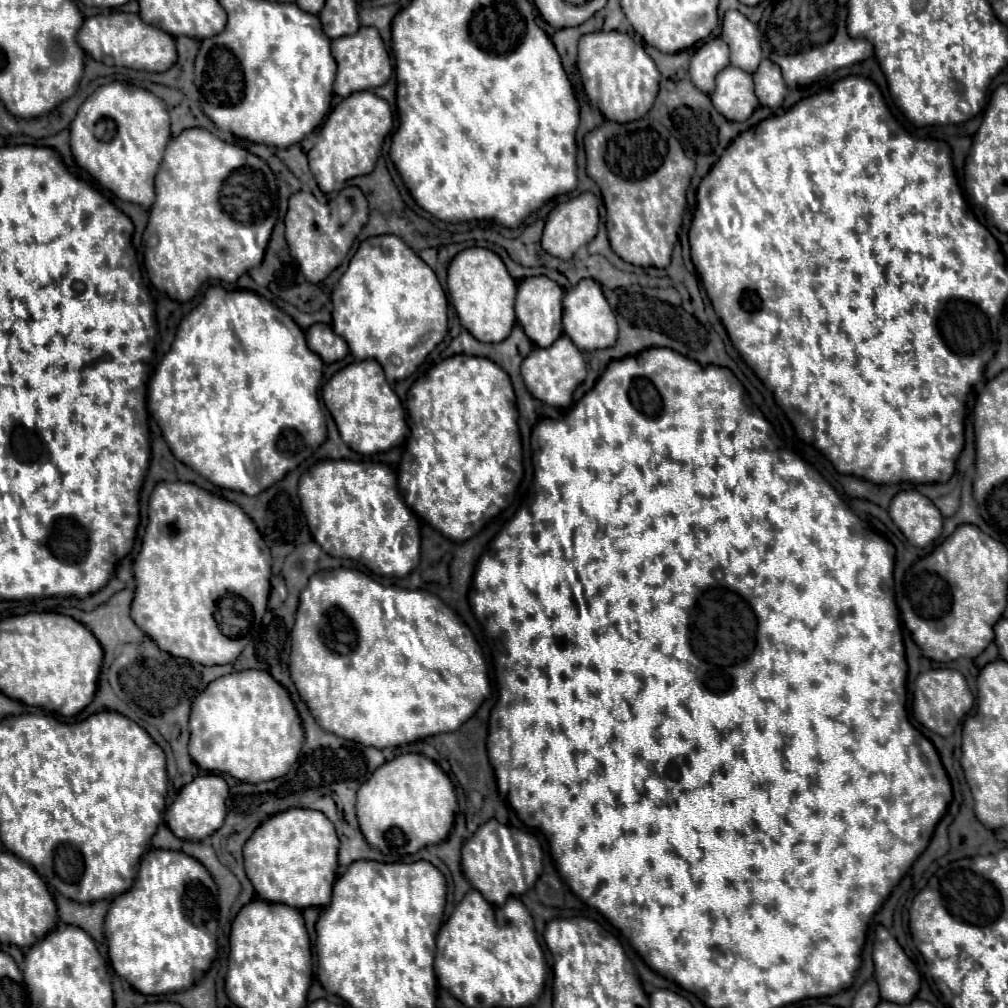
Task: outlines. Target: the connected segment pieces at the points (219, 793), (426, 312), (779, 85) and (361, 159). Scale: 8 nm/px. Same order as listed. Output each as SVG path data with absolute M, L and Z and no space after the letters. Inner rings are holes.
M217 774L197 776L193 782L185 784L179 790L175 802L169 806L169 810L165 814L167 826L181 840L189 840L189 842L201 842L201 840L205 840L215 830L219 830L223 826L223 822L225 822L225 814L227 814L225 800L227 800L227 794L229 794L227 782L221 776L217 776Z
M393 234L373 236L361 242L331 300L333 330L347 340L349 350L357 360L377 360L391 384L411 376L447 334L447 298L435 272L401 238Z
M763 60L759 64L759 70L753 74L753 80L755 80L755 94L761 106L779 108L783 104L787 86L777 64L771 64L771 60Z
M371 90L355 92L339 102L323 122L317 144L309 152L311 172L323 194L331 194L335 188L355 176L365 176L375 168L381 146L389 130L393 128L393 114L389 104L375 96Z

